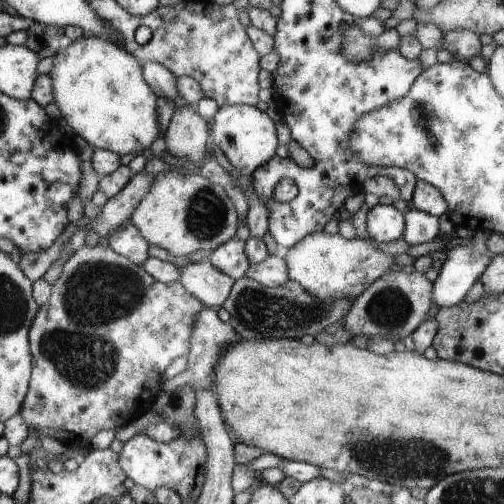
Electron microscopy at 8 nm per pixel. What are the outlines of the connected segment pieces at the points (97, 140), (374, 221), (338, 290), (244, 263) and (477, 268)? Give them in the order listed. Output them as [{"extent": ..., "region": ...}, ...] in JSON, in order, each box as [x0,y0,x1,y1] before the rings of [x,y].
[{"extent":[48,34,162,156],"region":[[[84,34],[82,37],[78,38],[78,40],[71,42],[65,50],[56,52],[53,56],[55,58],[54,66],[48,73],[48,76],[52,78],[54,103],[58,106],[62,118],[64,118],[67,124],[72,127],[74,134],[82,136],[82,138],[87,140],[94,148],[112,150],[112,152],[122,154],[122,156],[124,156],[124,154],[132,154],[132,152],[140,152],[140,150],[144,152],[144,150],[153,147],[156,140],[162,141],[162,139],[160,139],[162,132],[160,132],[160,122],[158,122],[158,110],[156,110],[159,95],[155,93],[155,90],[152,90],[151,85],[147,82],[146,76],[143,74],[142,63],[131,53],[131,51],[127,51],[123,46],[116,46],[116,44],[112,44],[112,42],[106,42],[104,39]]]},{"extent":[366,203,405,242],"region":[[[378,203],[367,213],[366,228],[372,240],[392,242],[404,236],[405,215],[394,205]]]},{"extent":[281,231,396,303],"region":[[[324,231],[308,234],[298,244],[281,253],[290,280],[301,284],[312,296],[318,300],[327,297],[350,298],[352,303],[396,263],[390,253],[378,250],[370,240],[361,240],[359,237],[346,240],[340,233],[328,234]]]},{"extent":[210,238,249,280],"region":[[[231,238],[218,249],[210,252],[210,263],[216,270],[232,276],[234,280],[245,276],[246,271],[249,269],[248,257],[245,253],[246,242],[236,238]]]},{"extent":[435,230,493,306],"region":[[[480,230],[469,244],[445,250],[446,259],[435,280],[436,306],[456,306],[464,300],[492,260],[493,253],[486,240],[488,232]]]}]

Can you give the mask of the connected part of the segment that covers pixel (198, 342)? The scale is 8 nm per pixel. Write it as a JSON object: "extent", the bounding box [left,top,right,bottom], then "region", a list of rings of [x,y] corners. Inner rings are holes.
{"extent":[162,306,240,391],"region":[[[204,306],[203,312],[200,313],[195,332],[192,333],[191,353],[188,356],[188,368],[186,368],[182,374],[177,374],[173,378],[170,378],[162,389],[164,391],[174,391],[178,387],[188,384],[192,388],[208,388],[208,390],[214,390],[216,386],[216,384],[214,384],[214,366],[218,364],[222,350],[224,350],[228,344],[234,344],[234,342],[238,342],[240,339],[240,336],[234,328],[230,326],[230,323],[225,323],[220,320],[217,309]]]}

